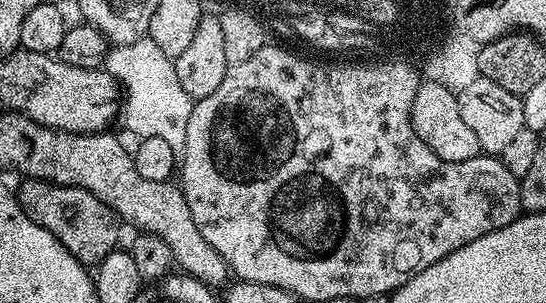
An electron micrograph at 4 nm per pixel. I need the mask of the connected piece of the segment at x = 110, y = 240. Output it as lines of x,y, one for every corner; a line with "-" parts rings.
23,178
21,182
16,187
16,194
24,213
28,213
28,217
32,217
40,229
48,229
48,233
59,239
84,265
101,263
108,253
119,246
119,217
111,207
104,205
104,201
100,201
100,197
92,197
92,193
79,187
65,187
46,179

